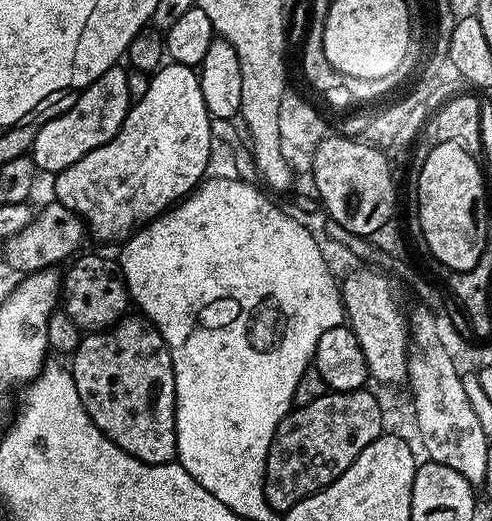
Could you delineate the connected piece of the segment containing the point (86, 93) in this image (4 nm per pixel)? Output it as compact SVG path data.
M110 68L101 77L94 79L94 83L83 86L76 102L60 116L49 116L48 122L38 131L30 150L37 169L58 174L66 167L78 163L82 155L90 155L90 151L110 143L110 139L118 135L133 102L130 87L126 87L129 70L120 68Z

